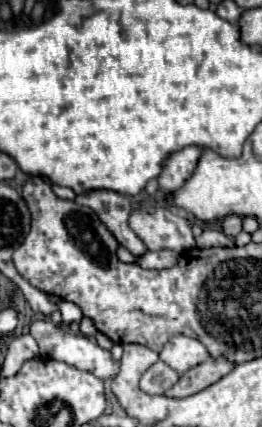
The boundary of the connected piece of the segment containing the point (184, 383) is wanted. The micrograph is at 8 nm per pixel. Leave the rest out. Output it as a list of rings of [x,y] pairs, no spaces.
[[[210,356],[206,362],[194,366],[192,370],[184,372],[182,378],[178,380],[178,384],[174,384],[166,396],[172,398],[184,398],[184,396],[192,396],[204,388],[208,388],[210,384],[218,382],[220,378],[224,378],[230,370],[234,368],[234,362],[230,362],[224,356]]]

